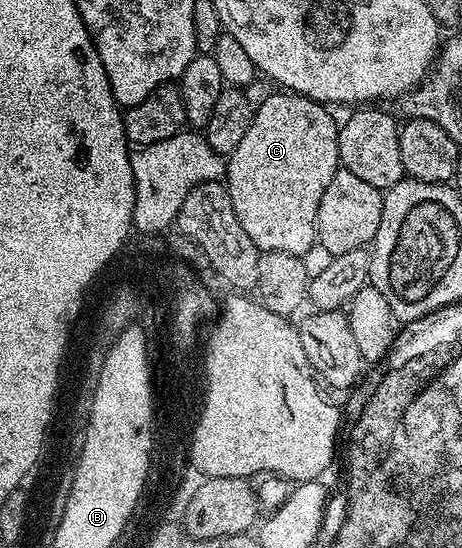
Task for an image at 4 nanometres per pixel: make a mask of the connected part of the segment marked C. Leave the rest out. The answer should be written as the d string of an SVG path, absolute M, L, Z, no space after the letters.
M292 92L277 93L281 94L269 94L261 103L256 103L247 136L239 140L239 148L227 155L223 185L231 196L231 208L235 208L239 224L243 224L243 232L251 236L258 251L291 252L303 256L318 245L319 200L323 200L323 192L327 192L327 184L331 184L331 176L335 176L339 168L339 122L325 111L328 109L320 102Z

